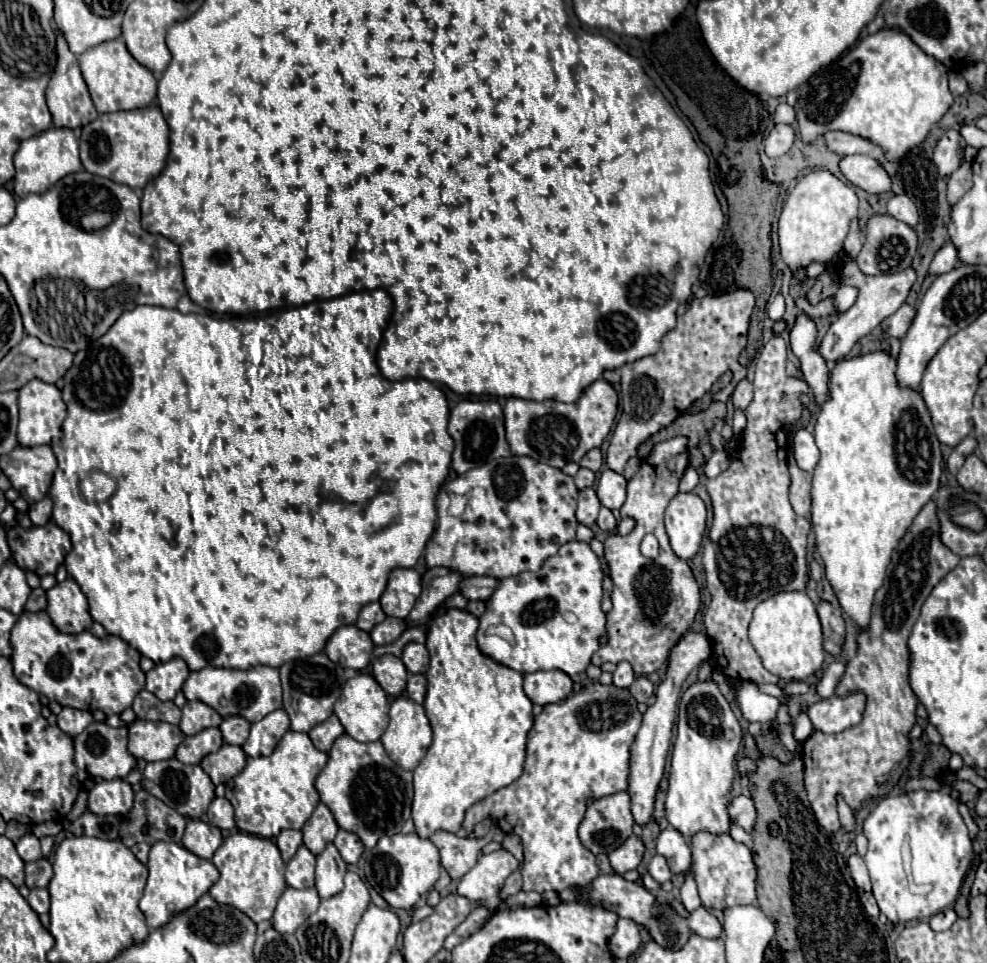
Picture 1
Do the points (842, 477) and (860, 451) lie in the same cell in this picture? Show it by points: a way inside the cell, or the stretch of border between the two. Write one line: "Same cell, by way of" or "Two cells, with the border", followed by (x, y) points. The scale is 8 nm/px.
Same cell, by way of (849, 467)

